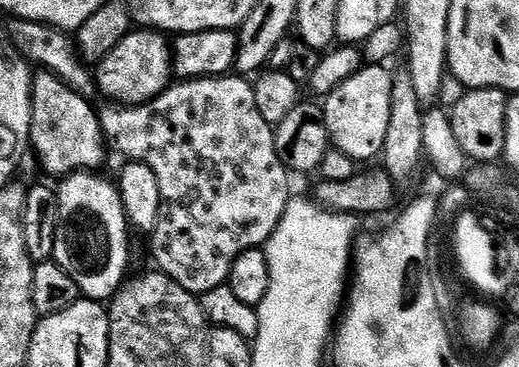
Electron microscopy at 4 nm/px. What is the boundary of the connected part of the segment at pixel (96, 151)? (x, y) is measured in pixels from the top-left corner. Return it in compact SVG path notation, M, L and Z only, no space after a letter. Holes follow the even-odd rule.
M72 88L69 92L30 90L28 133L43 170L65 178L79 172L96 170L104 158L106 144L102 130L88 128L88 104ZM59 162L62 162L62 166Z

